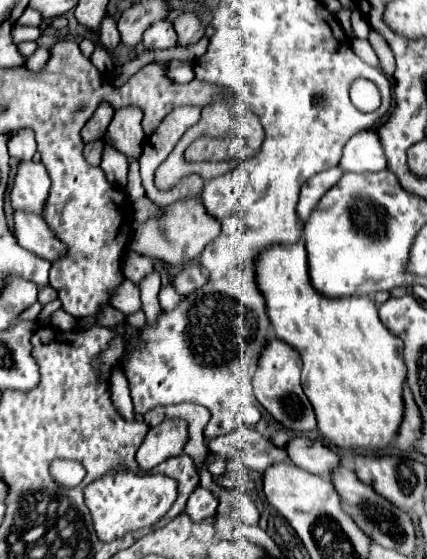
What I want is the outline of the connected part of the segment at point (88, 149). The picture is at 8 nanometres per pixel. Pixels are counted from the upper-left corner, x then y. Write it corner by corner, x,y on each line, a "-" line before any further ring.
97,140
88,143
84,147
84,156
87,162
93,166
99,166
102,157
103,141

